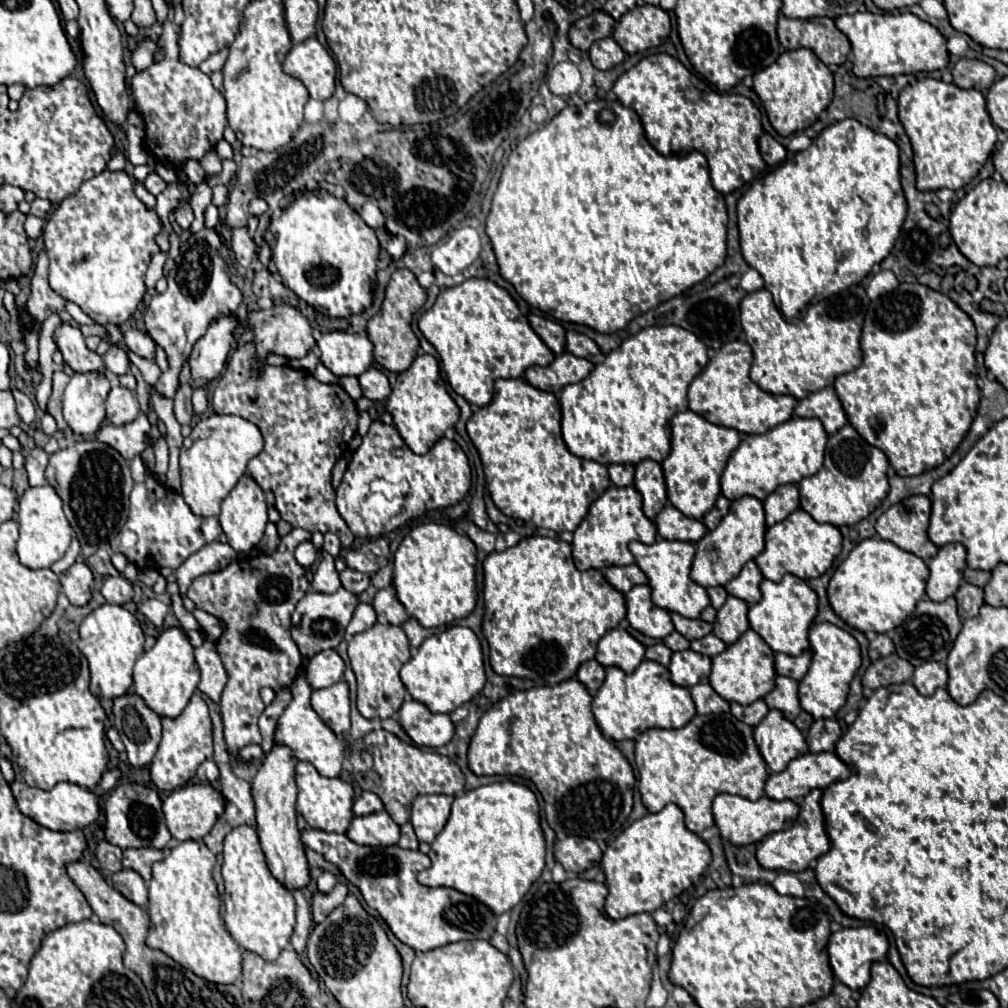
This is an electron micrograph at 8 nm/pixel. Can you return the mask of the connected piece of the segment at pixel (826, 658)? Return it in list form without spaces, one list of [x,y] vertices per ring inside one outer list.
[[[815,623],[809,629],[809,645],[813,659],[809,671],[799,681],[801,709],[807,711],[813,719],[833,717],[839,711],[839,707],[843,707],[849,691],[849,681],[853,679],[855,671],[861,665],[859,645],[845,629],[839,629],[837,625],[831,623]]]

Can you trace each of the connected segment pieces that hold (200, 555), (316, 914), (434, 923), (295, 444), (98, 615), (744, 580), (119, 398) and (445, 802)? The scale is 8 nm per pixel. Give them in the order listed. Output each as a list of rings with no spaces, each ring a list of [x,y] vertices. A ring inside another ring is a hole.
[[[213,541],[209,545],[205,545],[203,549],[199,549],[197,553],[193,553],[177,571],[177,585],[179,585],[179,595],[185,603],[187,611],[193,611],[195,604],[191,599],[187,598],[187,589],[191,585],[191,581],[195,581],[195,577],[201,577],[203,573],[215,573],[219,569],[225,569],[231,561],[237,559],[237,553],[227,545],[227,543],[219,543]]]
[[[337,885],[333,889],[333,893],[329,893],[329,895],[317,893],[313,897],[313,921],[315,921],[315,925],[323,923],[331,911],[335,911],[339,905],[343,905],[345,897],[347,897],[347,887],[343,887],[343,885]]]
[[[317,829],[301,831],[301,841],[305,847],[323,855],[325,861],[335,865],[347,883],[361,891],[365,903],[381,915],[393,935],[415,951],[431,951],[435,947],[465,939],[489,939],[495,931],[495,915],[477,899],[455,889],[431,889],[417,883],[417,873],[427,869],[431,863],[421,851],[405,851],[397,845],[365,847],[353,843],[347,835]],[[383,885],[391,885],[391,899],[385,899]]]
[[[247,343],[245,347],[235,349],[231,359],[229,359],[229,363],[227,363],[227,371],[219,379],[217,389],[213,393],[213,409],[215,409],[215,413],[243,417],[243,419],[251,421],[253,425],[257,425],[261,435],[263,435],[265,447],[255,459],[249,461],[245,473],[263,491],[271,491],[275,495],[275,509],[279,511],[281,519],[287,521],[291,527],[301,527],[301,529],[305,529],[309,533],[333,531],[333,533],[339,535],[343,547],[351,547],[355,537],[349,531],[349,527],[345,525],[343,517],[337,513],[335,489],[331,485],[331,469],[335,467],[337,459],[343,455],[343,449],[345,449],[345,441],[343,439],[347,439],[347,443],[349,443],[353,433],[357,431],[355,401],[339,385],[319,383],[311,373],[295,371],[295,369],[291,369],[287,365],[281,365],[281,367],[267,365],[265,367],[265,375],[255,379],[255,377],[251,377],[253,353],[255,353],[255,349],[253,349],[251,343]]]
[[[107,603],[83,619],[79,633],[81,633],[79,647],[87,657],[91,669],[91,693],[95,693],[95,697],[99,699],[109,701],[115,701],[115,697],[123,697],[125,693],[129,693],[133,685],[131,669],[137,657],[143,655],[145,645],[145,635],[141,631],[137,617],[121,605]]]
[[[749,561],[741,569],[741,573],[725,585],[725,589],[727,589],[729,595],[739,597],[745,603],[753,605],[753,603],[757,603],[761,599],[761,591],[759,591],[761,581],[763,581],[763,575],[761,575],[759,567],[755,565],[755,561]]]
[[[111,387],[107,397],[107,421],[113,425],[131,423],[139,415],[139,403],[135,395],[125,387]]]
[[[419,795],[411,805],[411,825],[419,841],[433,843],[447,823],[453,797],[447,795]]]

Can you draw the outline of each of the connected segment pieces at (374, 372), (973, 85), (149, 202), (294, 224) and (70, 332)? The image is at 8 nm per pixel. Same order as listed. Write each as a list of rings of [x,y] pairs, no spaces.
[[[371,367],[363,375],[359,375],[359,383],[361,383],[363,397],[367,397],[371,401],[383,401],[391,393],[389,379],[385,377],[383,371],[379,371],[375,367]]]
[[[959,59],[953,67],[953,83],[961,89],[979,89],[987,93],[995,81],[995,69],[979,59]]]
[[[135,183],[135,195],[143,201],[143,205],[147,205],[147,209],[155,209],[155,197],[143,187],[143,183]]]
[[[305,193],[297,197],[277,221],[271,223],[275,243],[271,259],[277,271],[299,299],[329,317],[351,317],[371,305],[379,241],[375,231],[331,193]]]
[[[61,323],[55,333],[53,339],[57,343],[57,349],[61,351],[65,363],[77,371],[77,373],[85,373],[85,371],[103,371],[103,359],[89,351],[85,345],[85,337],[81,335],[81,331],[69,323]]]

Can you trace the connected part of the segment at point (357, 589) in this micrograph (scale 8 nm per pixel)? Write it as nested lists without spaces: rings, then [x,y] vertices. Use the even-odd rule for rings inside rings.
[[[345,569],[345,571],[341,571],[339,577],[341,577],[341,585],[347,591],[355,593],[355,595],[363,593],[369,587],[369,575],[365,575],[365,573],[359,573],[359,571],[353,571],[353,569]]]

